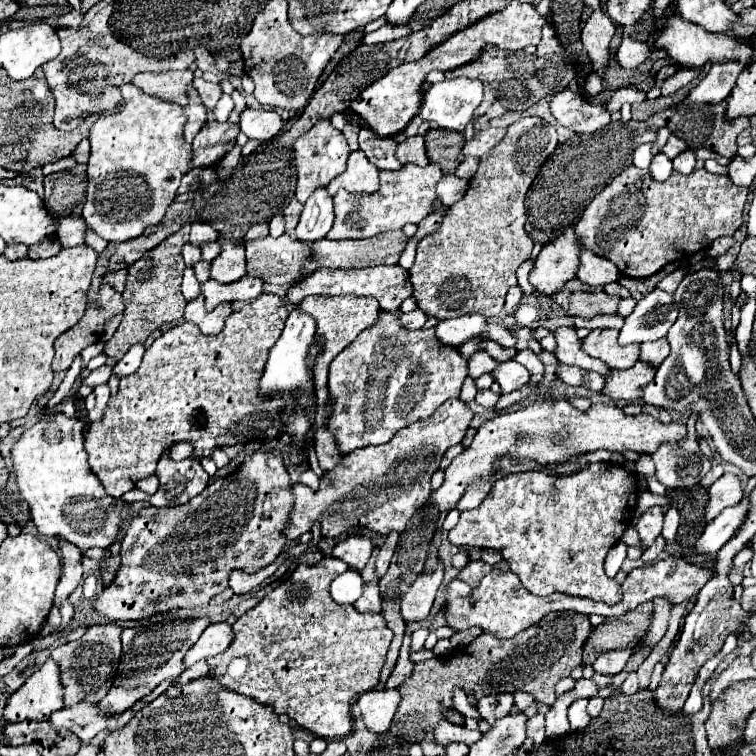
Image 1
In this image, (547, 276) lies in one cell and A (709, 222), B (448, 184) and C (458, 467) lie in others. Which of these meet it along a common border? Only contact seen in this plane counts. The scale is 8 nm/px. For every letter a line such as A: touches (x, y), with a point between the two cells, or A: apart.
A: touches (577, 237)
B: apart
C: apart

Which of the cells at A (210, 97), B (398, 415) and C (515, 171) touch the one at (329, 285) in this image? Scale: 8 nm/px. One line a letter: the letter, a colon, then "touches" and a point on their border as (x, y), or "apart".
A: apart
B: touches (389, 310)
C: touches (411, 283)

